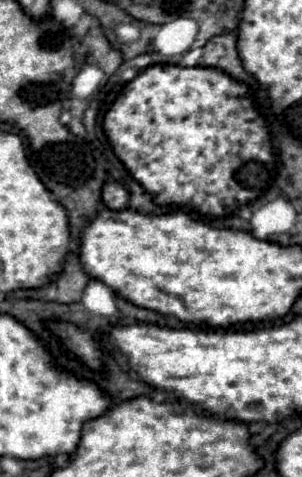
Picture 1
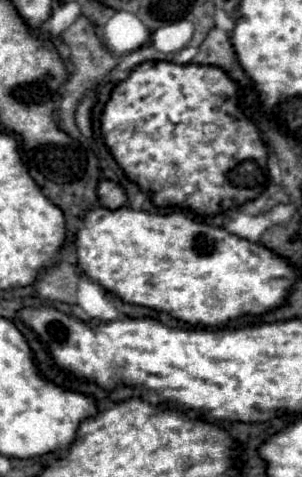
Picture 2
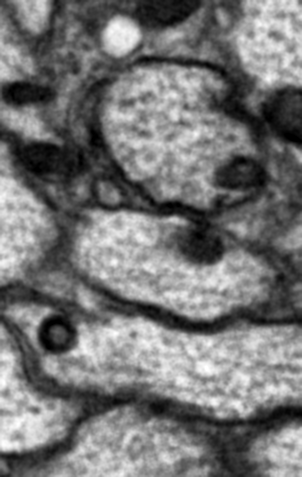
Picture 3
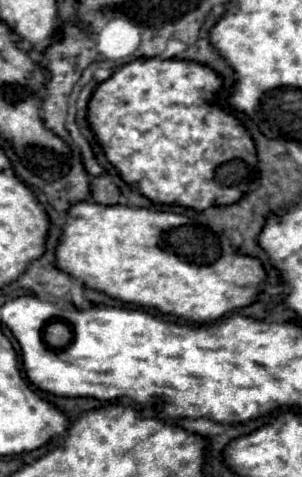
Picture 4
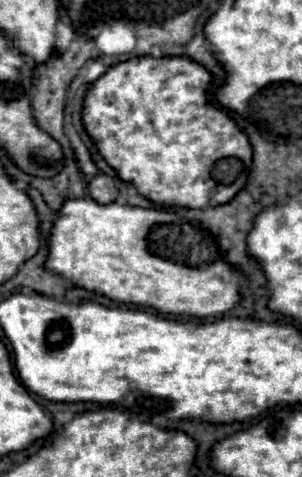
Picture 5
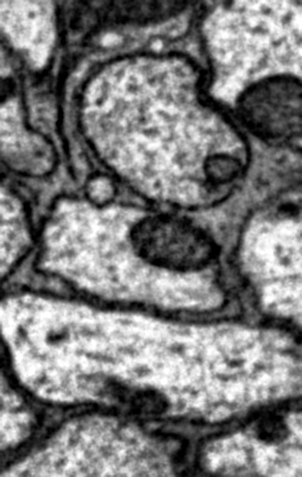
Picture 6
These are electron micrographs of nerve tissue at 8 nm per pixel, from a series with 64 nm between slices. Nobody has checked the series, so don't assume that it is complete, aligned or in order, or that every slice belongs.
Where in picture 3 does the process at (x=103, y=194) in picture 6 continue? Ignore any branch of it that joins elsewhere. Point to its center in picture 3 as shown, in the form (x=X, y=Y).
(x=107, y=192)

